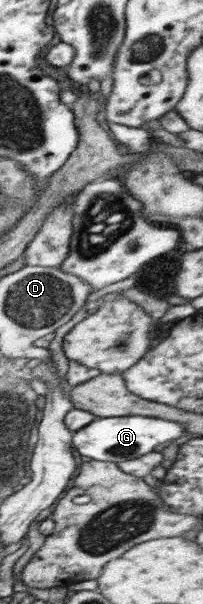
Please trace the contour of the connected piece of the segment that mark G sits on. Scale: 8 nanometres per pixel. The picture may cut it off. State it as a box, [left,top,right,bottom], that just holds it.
[73,416,186,464]

